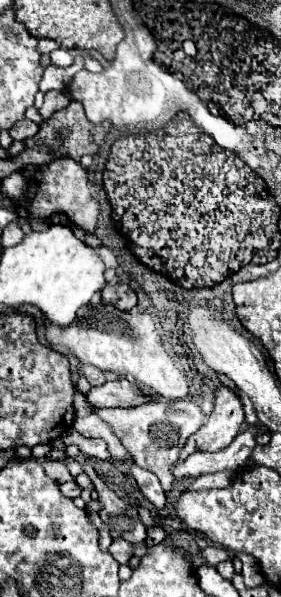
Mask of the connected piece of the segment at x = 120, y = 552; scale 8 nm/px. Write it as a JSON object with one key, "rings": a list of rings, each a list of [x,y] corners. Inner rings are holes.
{"rings":[[[124,539],[112,541],[112,545],[110,545],[110,553],[112,553],[112,557],[114,557],[118,563],[128,563],[130,557],[132,557],[132,549],[134,549],[134,547],[132,547],[128,541],[124,541]]]}

